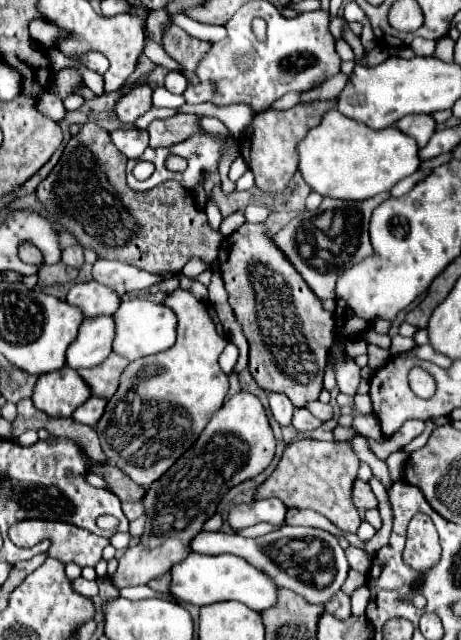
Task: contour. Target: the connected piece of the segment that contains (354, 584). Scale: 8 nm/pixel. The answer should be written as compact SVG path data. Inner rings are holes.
M350 571L350 575L348 575L348 579L346 579L346 585L342 587L342 591L346 593L346 595L352 595L358 587L362 587L366 583L366 575L362 575L362 573L358 573L358 571Z

